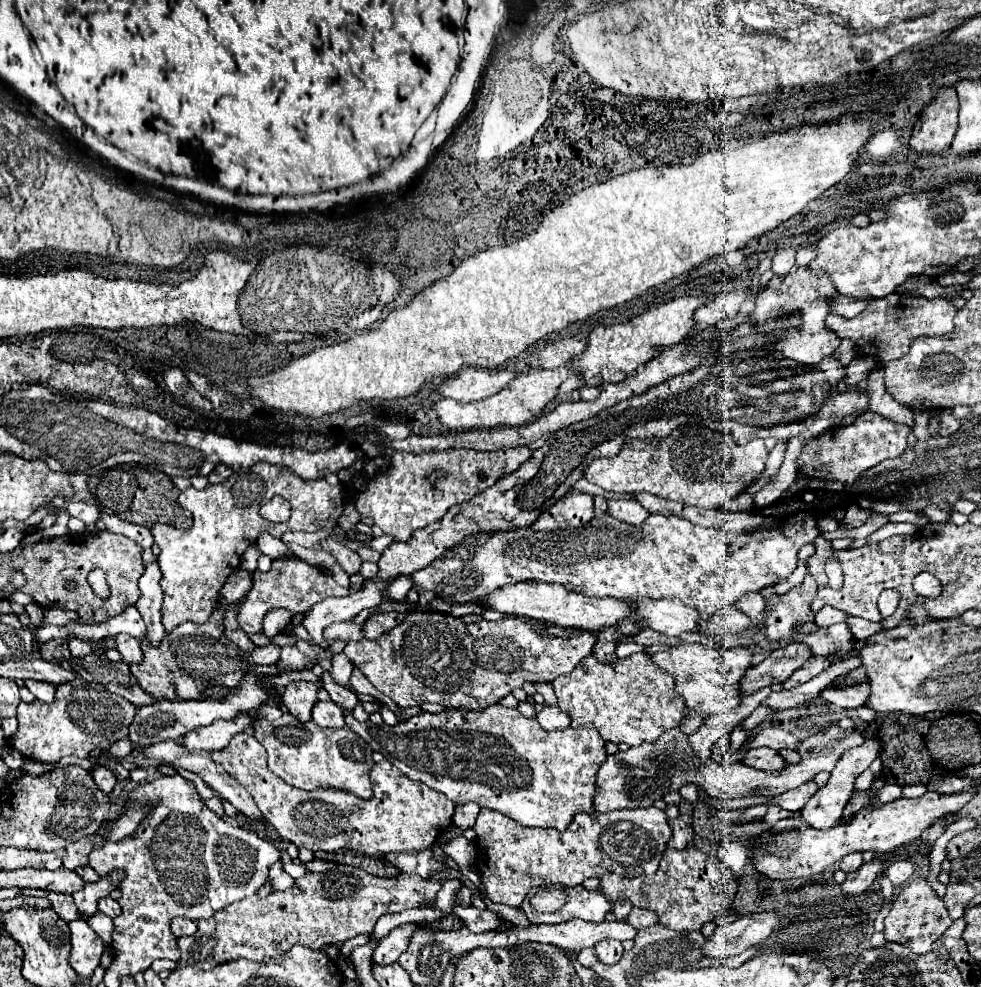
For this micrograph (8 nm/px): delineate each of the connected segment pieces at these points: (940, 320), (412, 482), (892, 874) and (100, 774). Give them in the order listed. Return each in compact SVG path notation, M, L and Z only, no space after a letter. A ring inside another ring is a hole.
M904 297L904 303L894 303L886 299L874 299L858 317L844 319L844 317L828 317L828 327L838 333L842 339L848 337L856 345L856 353L872 355L878 363L900 359L908 353L912 339L920 335L940 337L948 333L954 323L954 315L958 309L948 299L924 299L924 297Z
M450 449L450 451L432 451L432 453L392 453L390 465L384 473L374 477L364 493L356 499L356 509L362 517L370 517L374 525L378 525L386 535L396 537L396 541L408 541L416 529L424 529L426 525L438 521L444 517L444 513L458 503L468 501L476 493L488 489L494 485L500 477L514 473L522 463L526 463L532 457L530 449L502 449L492 453L480 453L470 449ZM436 473L438 477L430 481L428 477Z
M894 861L888 871L886 871L886 877L892 881L892 885L900 887L904 885L910 877L914 875L914 863L912 861Z
M96 767L96 769L92 769L92 777L94 777L96 785L98 785L104 793L112 793L112 789L114 789L114 785L116 785L116 775L114 775L114 771L110 771L110 769L106 769L106 767Z

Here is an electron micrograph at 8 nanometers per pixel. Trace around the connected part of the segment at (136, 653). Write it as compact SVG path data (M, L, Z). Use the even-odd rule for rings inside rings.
M116 635L116 649L120 651L120 655L124 657L126 663L138 663L142 659L142 649L140 649L140 641L130 637L130 635Z

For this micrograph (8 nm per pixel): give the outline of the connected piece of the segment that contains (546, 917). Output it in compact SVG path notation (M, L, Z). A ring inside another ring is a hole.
M578 885L576 889L570 889L568 901L564 903L564 907L554 913L538 913L530 905L532 895L534 895L534 891L530 891L522 903L522 911L526 913L526 917L532 925L558 925L558 923L566 923L570 919L602 923L604 915L612 909L612 905L608 905L608 899L598 889L588 891L582 885Z

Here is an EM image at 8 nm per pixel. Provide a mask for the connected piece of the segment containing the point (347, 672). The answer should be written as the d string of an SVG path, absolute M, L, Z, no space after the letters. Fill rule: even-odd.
M338 653L331 658L332 662L332 678L340 685L348 685L350 677L352 677L352 661L348 661L348 657L344 653Z

